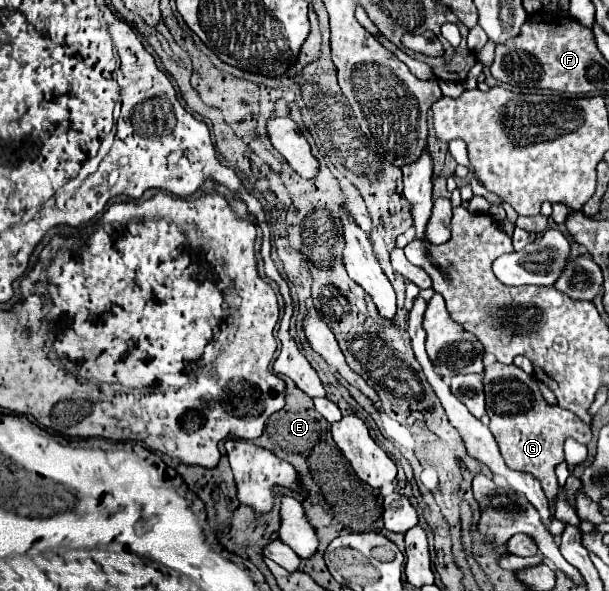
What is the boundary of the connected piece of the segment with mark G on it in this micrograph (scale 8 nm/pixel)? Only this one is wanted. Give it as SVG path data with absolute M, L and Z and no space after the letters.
M492 363L486 367L482 381L486 395L486 413L490 417L490 431L500 447L506 465L514 471L530 473L542 483L542 489L550 499L550 511L554 515L552 501L556 499L558 493L554 467L564 461L562 445L568 437L574 437L578 439L578 443L588 445L592 439L590 427L582 423L582 419L578 419L576 413L562 409L558 405L550 405L544 399L538 381L516 365Z

